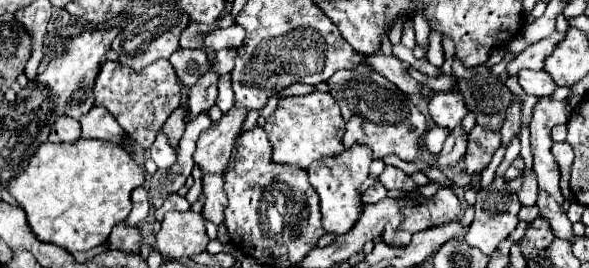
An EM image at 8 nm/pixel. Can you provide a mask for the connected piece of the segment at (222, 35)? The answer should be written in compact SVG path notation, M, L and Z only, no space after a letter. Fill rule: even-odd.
M233 25L229 29L217 29L217 31L211 31L211 33L203 33L203 47L205 49L225 49L225 47L239 47L243 43L243 37L245 37L245 31L243 27L239 25Z

